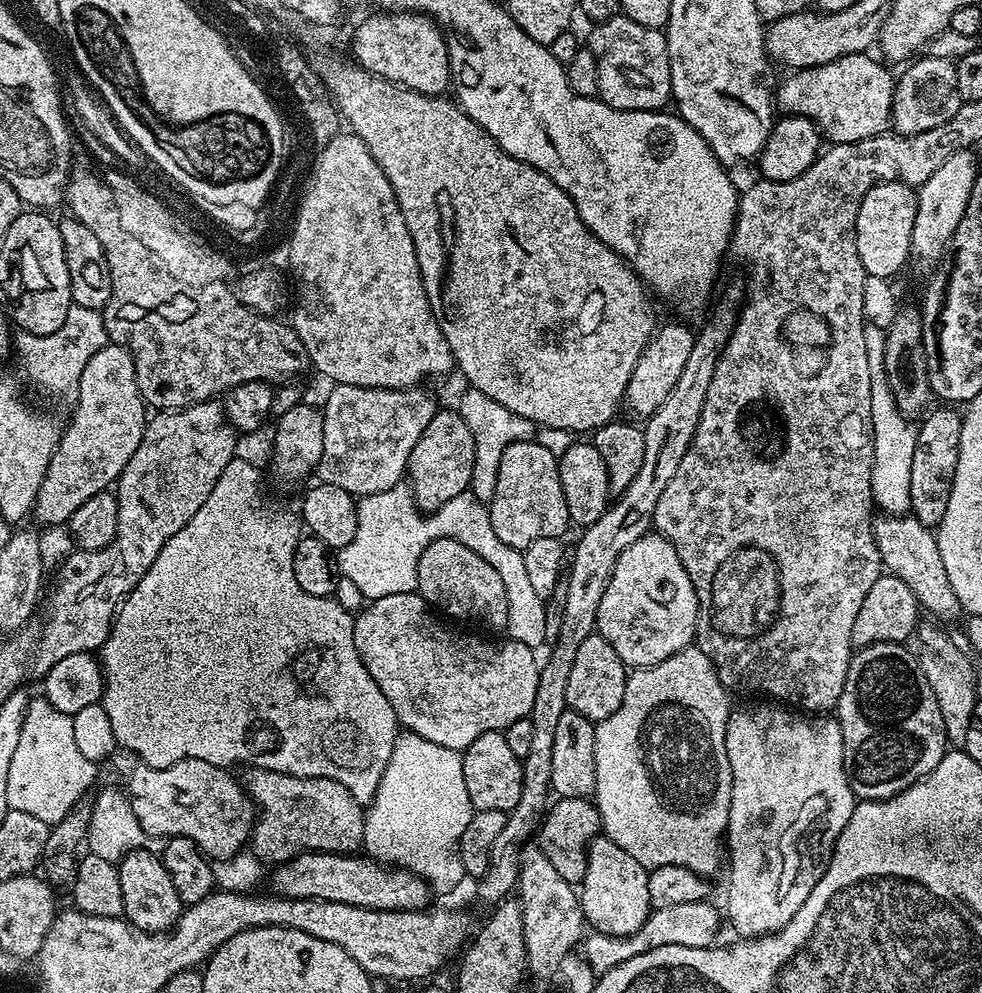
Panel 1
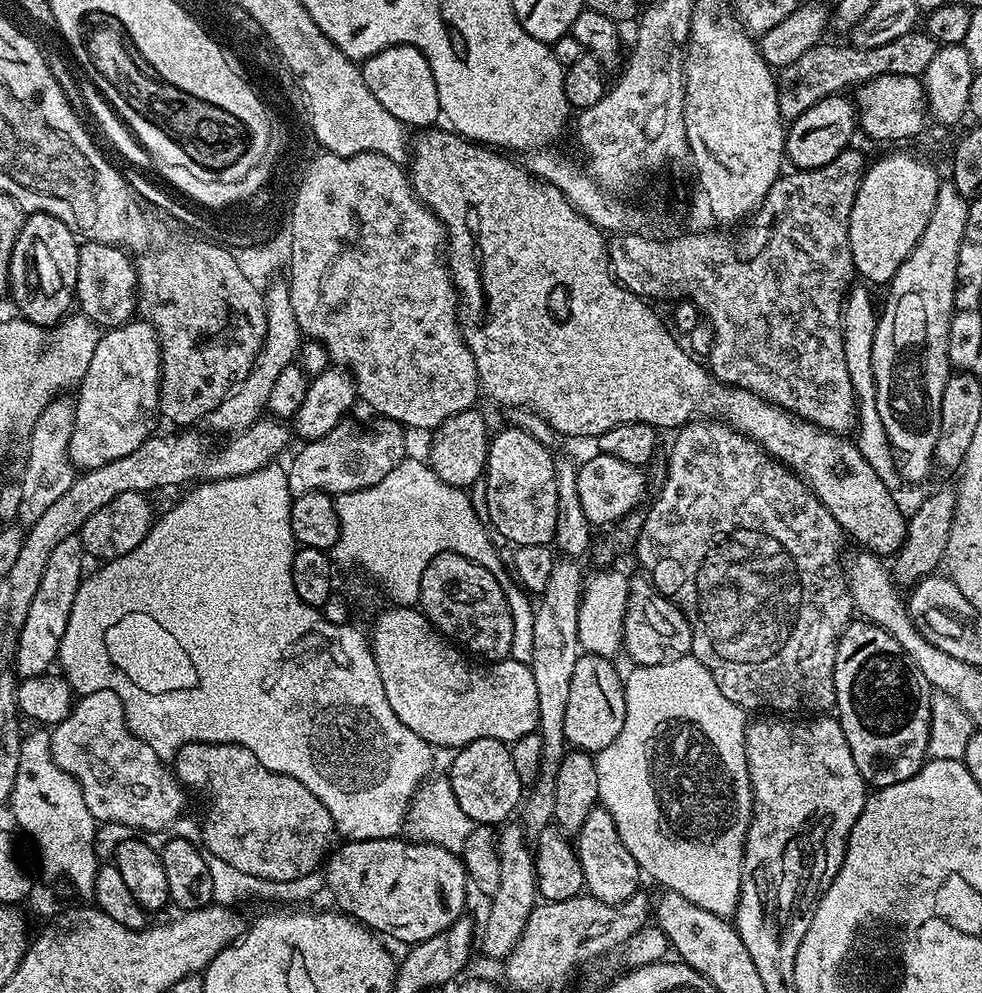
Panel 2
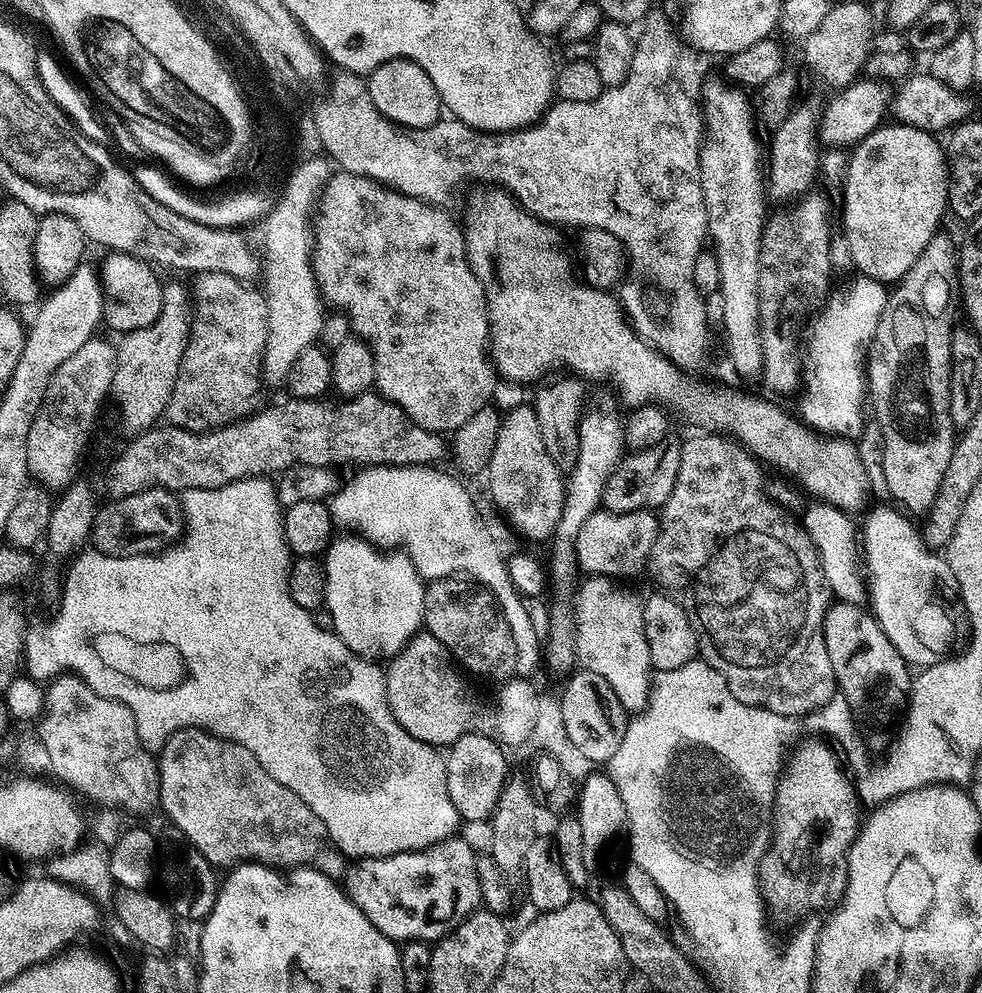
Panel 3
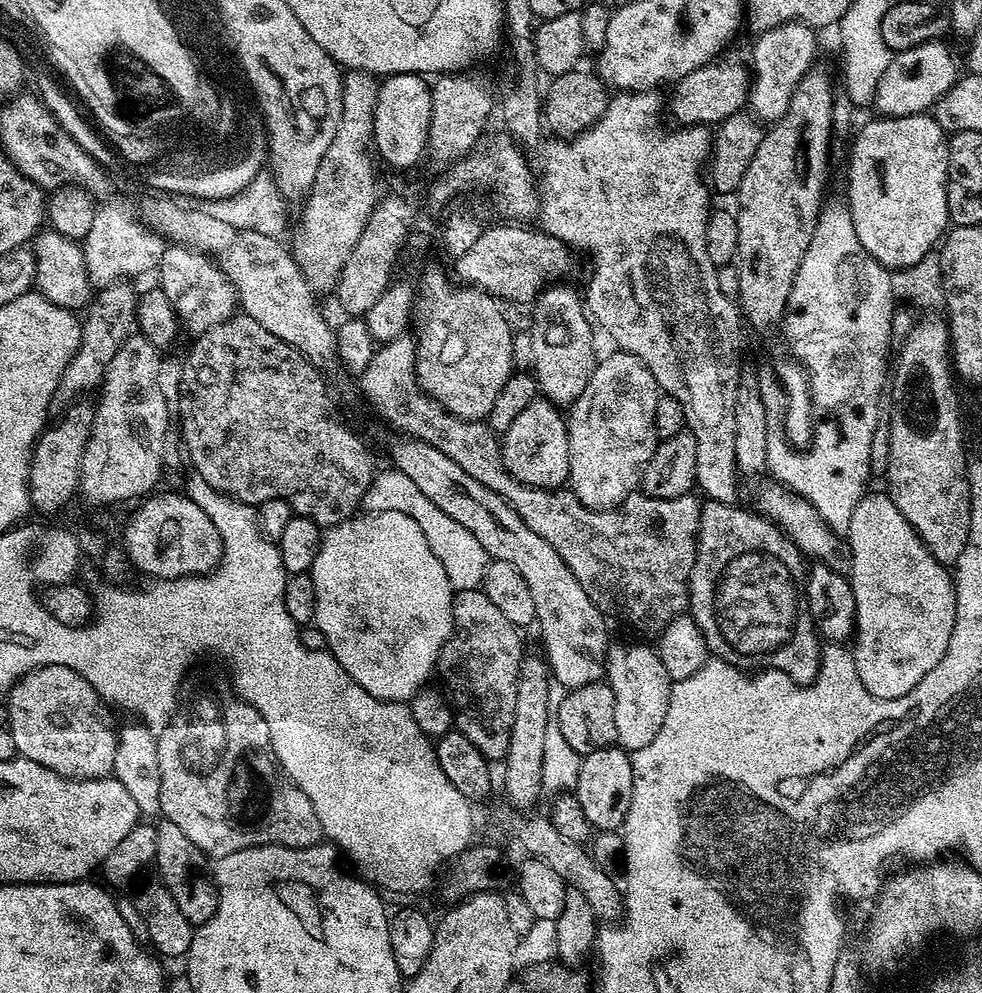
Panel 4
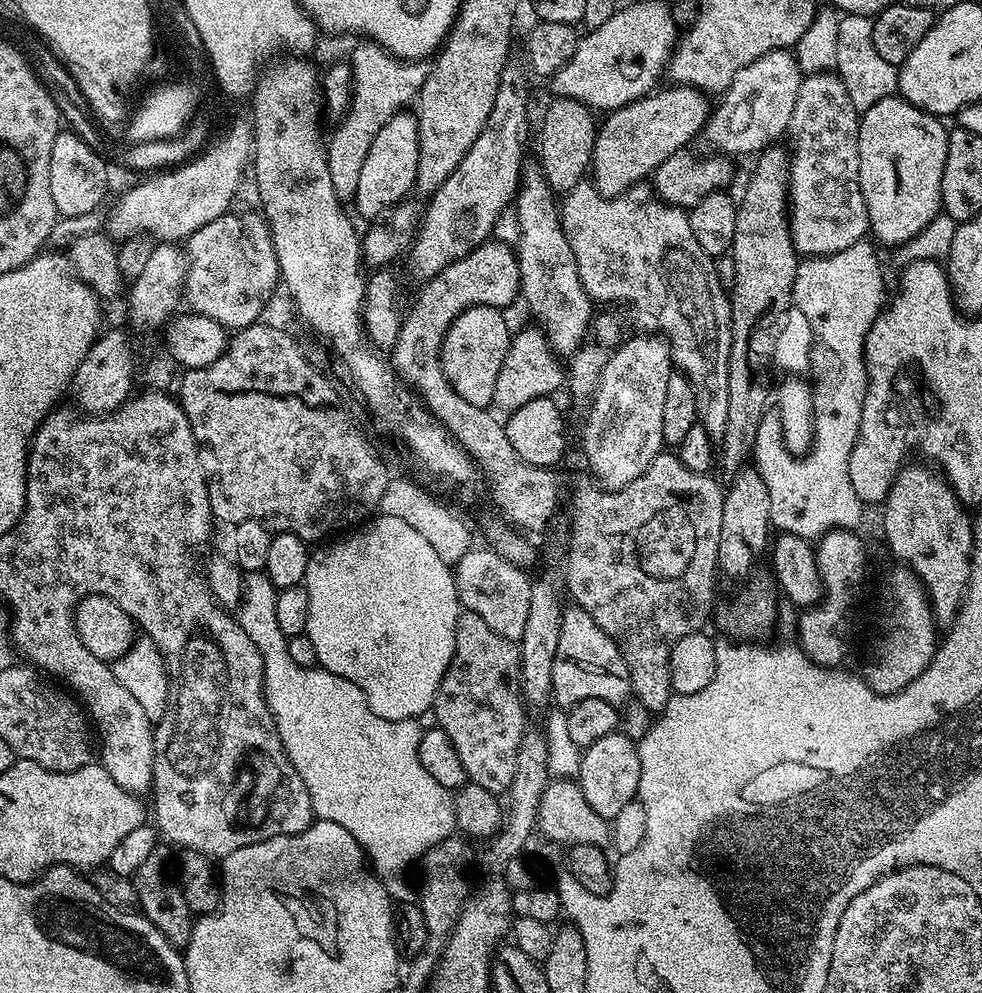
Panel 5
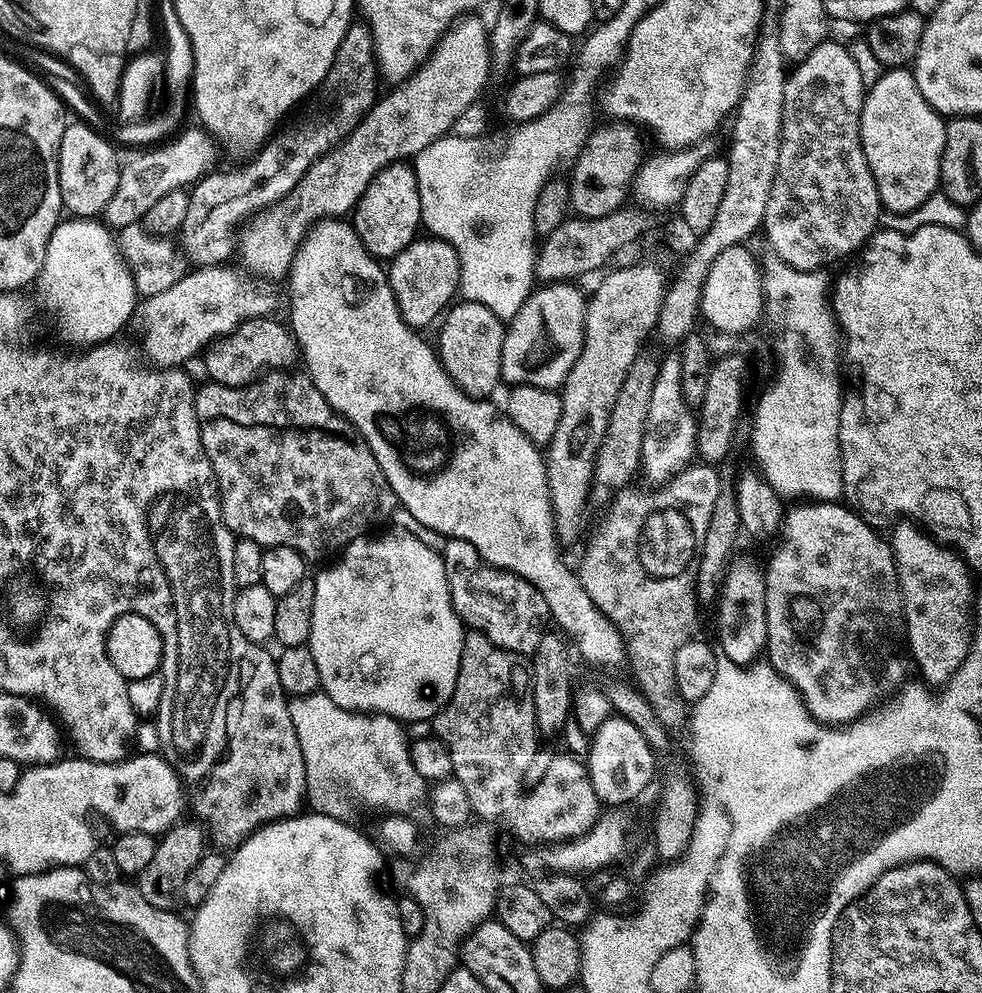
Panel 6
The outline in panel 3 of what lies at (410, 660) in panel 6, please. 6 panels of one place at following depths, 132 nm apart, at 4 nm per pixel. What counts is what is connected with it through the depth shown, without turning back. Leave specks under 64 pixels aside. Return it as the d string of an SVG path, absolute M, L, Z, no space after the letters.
M340 534L333 539L322 560L326 578L324 608L332 619L331 631L351 650L353 656L360 656L369 662L388 662L399 655L412 637L421 631L426 584L406 551L379 552L376 548L379 547L373 541L360 534Z

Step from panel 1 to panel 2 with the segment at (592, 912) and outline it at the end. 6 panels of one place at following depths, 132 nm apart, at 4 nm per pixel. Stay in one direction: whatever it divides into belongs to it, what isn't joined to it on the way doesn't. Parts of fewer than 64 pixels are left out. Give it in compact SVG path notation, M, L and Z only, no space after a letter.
M603 806L593 809L590 818L582 822L582 830L574 836L574 847L582 866L587 895L607 904L623 904L641 887L642 873L638 862L634 862L630 850L626 850L614 818Z

